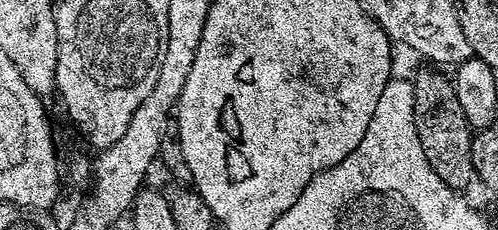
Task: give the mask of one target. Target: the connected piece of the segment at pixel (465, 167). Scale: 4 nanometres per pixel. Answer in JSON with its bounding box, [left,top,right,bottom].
[413,69,475,191]

